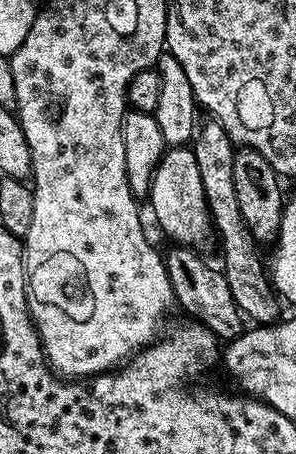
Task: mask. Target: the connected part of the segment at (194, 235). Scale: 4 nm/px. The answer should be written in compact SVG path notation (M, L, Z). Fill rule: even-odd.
M186 145L171 146L156 165L148 196L154 219L164 234L178 245L199 245L212 235L212 218L206 203L206 190L196 169L196 157Z

